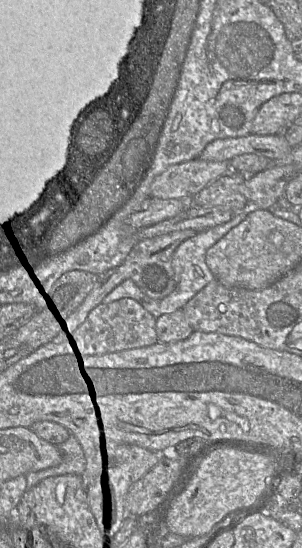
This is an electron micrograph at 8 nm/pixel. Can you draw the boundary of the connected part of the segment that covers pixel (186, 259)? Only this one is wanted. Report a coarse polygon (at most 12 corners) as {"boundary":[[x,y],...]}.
{"boundary":[[253,210],[183,241],[172,257],[177,287],[154,300],[127,279],[103,302],[131,298],[155,318],[182,309],[216,280],[208,249]]}

